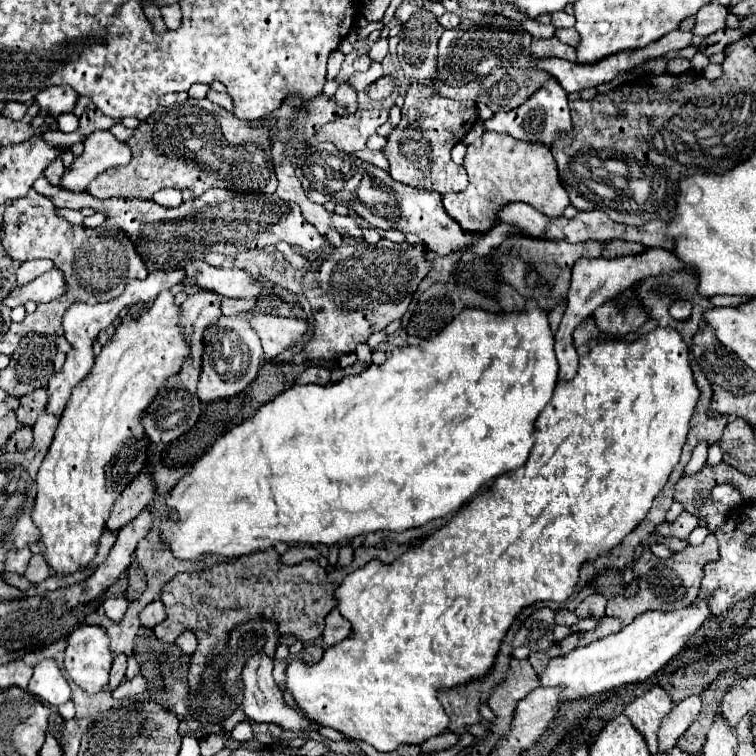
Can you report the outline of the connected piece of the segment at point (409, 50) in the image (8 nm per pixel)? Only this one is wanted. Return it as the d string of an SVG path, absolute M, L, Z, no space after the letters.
M415 10L411 18L401 26L397 56L407 74L415 80L435 80L437 64L437 40L443 34L443 26L429 10Z

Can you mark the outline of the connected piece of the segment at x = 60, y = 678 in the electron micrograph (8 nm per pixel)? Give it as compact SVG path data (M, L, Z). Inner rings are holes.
M51 658L41 660L33 668L29 692L35 694L37 698L41 698L49 706L61 706L71 700L71 688L67 684L65 676L61 674L61 670L57 668L57 662Z

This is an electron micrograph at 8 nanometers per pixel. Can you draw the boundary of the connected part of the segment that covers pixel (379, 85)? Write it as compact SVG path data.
M387 74L387 76L381 76L379 80L375 80L375 84L369 84L365 90L367 90L371 102L379 102L379 100L385 100L391 92L395 92L395 88L397 88L397 78Z

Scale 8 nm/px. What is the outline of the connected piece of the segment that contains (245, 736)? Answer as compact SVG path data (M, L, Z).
M241 722L241 724L237 724L235 730L231 732L231 738L237 740L237 742L249 742L249 740L253 740L255 736L253 736L253 730L251 730L249 722Z

